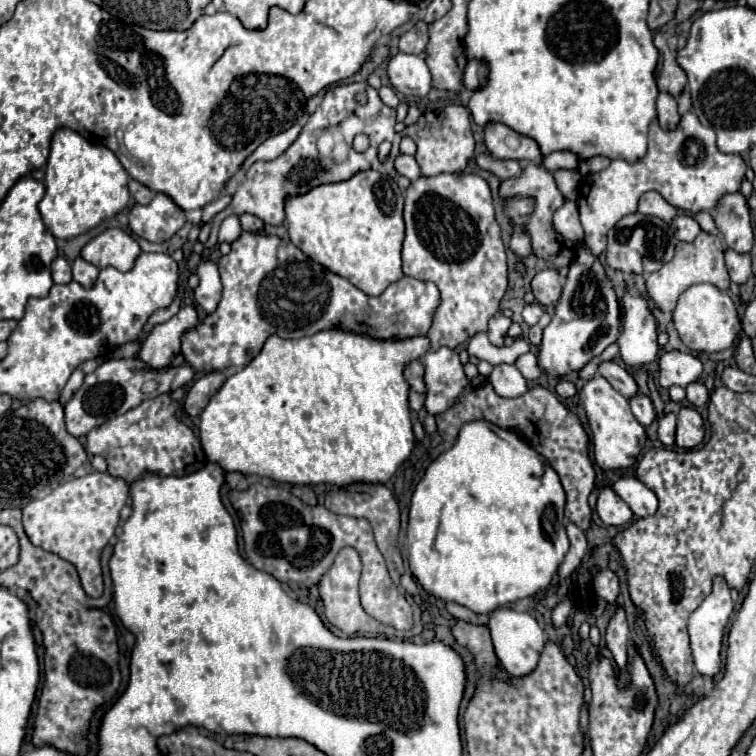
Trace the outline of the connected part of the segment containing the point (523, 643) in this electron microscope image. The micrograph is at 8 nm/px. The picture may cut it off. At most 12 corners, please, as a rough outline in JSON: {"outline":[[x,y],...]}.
{"outline":[[492,612],[494,652],[508,676],[528,676],[544,648],[530,614]]}

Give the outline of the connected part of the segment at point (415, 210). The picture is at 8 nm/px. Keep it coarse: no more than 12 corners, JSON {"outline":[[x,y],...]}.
{"outline":[[422,176],[404,274],[442,302],[430,350],[486,332],[508,288],[490,186]]}

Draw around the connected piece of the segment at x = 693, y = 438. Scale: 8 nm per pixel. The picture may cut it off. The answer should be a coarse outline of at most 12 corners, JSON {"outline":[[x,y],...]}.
{"outline":[[686,406],[678,412],[676,446],[696,448],[704,420]]}

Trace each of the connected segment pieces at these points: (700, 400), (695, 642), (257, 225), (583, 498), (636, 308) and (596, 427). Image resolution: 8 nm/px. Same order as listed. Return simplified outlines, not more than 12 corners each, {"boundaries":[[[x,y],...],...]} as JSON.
{"boundaries":[[[702,382],[686,388],[686,400],[694,408],[706,406],[710,394]],[[722,578],[688,618],[696,672],[714,678],[732,594]],[[242,214],[240,222],[246,232],[262,232],[264,222],[256,216]],[[486,382],[436,416],[454,444],[462,424],[518,432],[560,476],[566,518],[590,528],[596,472],[589,436],[554,392],[502,398]],[[642,296],[622,300],[616,340],[626,366],[656,360],[656,322]],[[602,376],[580,390],[600,468],[630,468],[646,432]]]}

